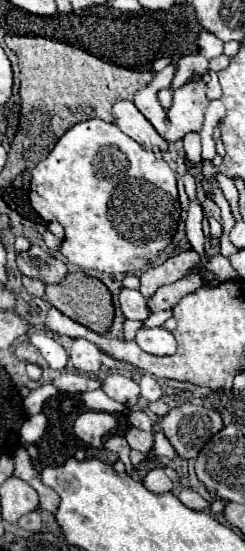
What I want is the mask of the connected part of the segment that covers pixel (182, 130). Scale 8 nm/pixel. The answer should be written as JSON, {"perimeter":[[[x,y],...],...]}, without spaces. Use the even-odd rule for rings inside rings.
{"perimeter":[[[169,64],[169,66],[165,68],[165,70],[161,70],[161,72],[157,72],[157,74],[155,74],[155,78],[153,78],[153,82],[151,82],[151,84],[147,84],[145,88],[141,88],[141,90],[139,90],[139,92],[135,94],[135,98],[133,98],[133,104],[135,104],[137,108],[139,108],[139,112],[141,112],[141,114],[143,114],[143,116],[145,116],[145,118],[147,118],[147,120],[149,120],[149,122],[153,124],[153,128],[155,128],[155,130],[157,130],[157,132],[159,132],[159,134],[161,134],[161,136],[163,136],[163,138],[167,140],[167,142],[177,142],[177,140],[181,140],[181,138],[183,138],[185,134],[189,134],[189,132],[201,132],[201,126],[203,126],[203,112],[205,112],[205,108],[207,108],[207,104],[209,104],[209,98],[205,96],[205,90],[207,90],[207,86],[205,86],[205,84],[203,84],[201,80],[191,80],[191,82],[187,82],[187,84],[183,84],[181,88],[177,88],[177,90],[171,90],[171,80],[173,80],[173,76],[175,76],[175,66],[173,66],[173,64]],[[161,88],[169,88],[169,90],[171,90],[171,94],[173,94],[173,104],[171,104],[171,108],[169,108],[167,112],[165,112],[165,110],[161,108],[161,104],[159,104],[159,100],[157,100],[157,92],[159,92]]]}

